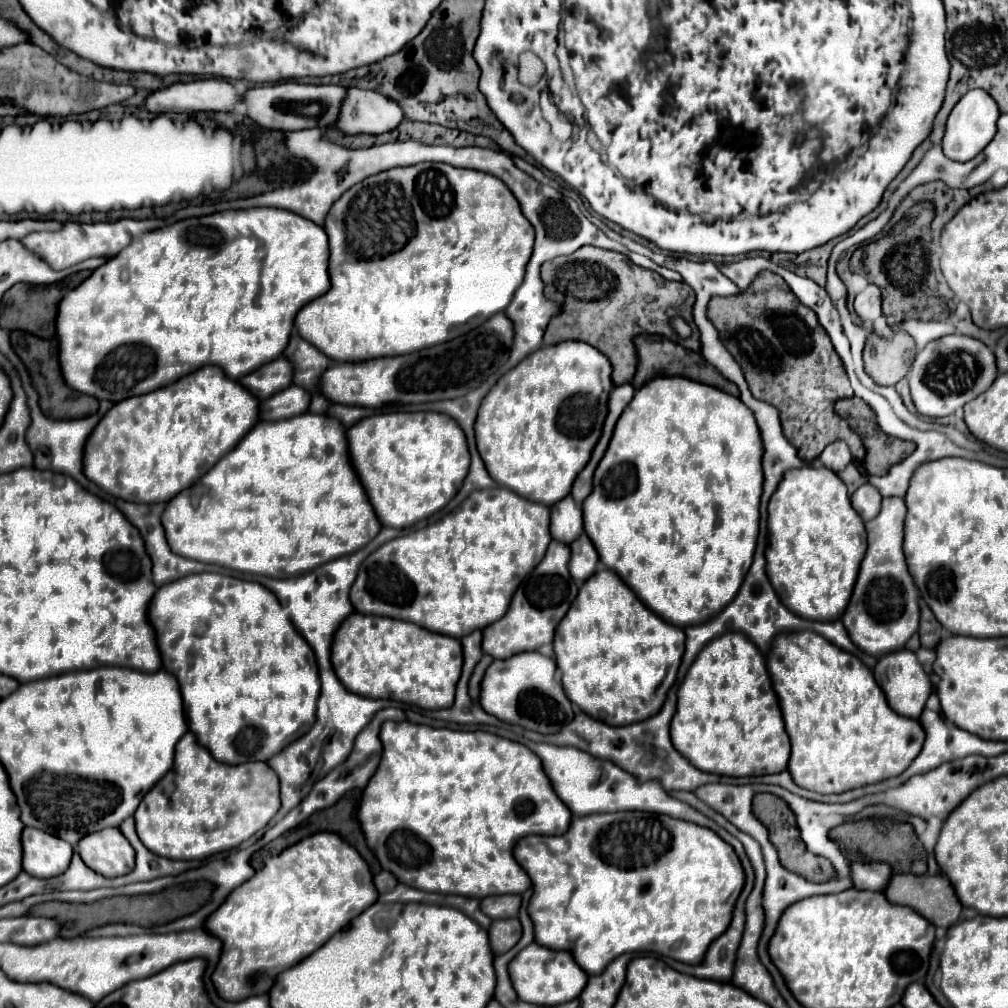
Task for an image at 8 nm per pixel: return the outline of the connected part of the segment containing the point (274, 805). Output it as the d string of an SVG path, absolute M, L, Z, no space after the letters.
M186 732L186 736L182 736L178 742L174 766L170 772L166 772L166 776L142 798L134 818L142 844L146 844L150 852L158 852L158 856L170 856L170 860L194 860L230 850L264 828L280 808L278 776L274 770L270 770L270 766L262 762L246 762L240 766L220 764L210 756L210 752L206 752L206 748L196 742L192 732Z

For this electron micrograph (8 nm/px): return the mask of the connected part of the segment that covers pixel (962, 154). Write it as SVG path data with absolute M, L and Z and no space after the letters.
M984 90L966 92L966 96L962 96L962 100L954 106L954 110L950 112L950 116L946 120L946 132L942 138L944 156L950 160L956 160L956 162L972 160L994 138L998 116L1000 116L1000 110L992 96L988 96Z

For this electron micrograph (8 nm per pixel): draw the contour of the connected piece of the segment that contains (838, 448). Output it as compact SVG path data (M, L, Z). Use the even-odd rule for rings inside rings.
M832 442L824 448L824 452L820 454L820 462L832 470L832 472L842 472L850 462L852 462L852 454L846 442Z

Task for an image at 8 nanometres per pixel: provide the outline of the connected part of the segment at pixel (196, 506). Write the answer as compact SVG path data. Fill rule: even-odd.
M300 414L288 420L278 420L278 422L258 422L244 438L242 444L238 444L238 448L234 448L234 452L228 452L226 456L222 456L222 460L218 460L218 464L214 464L214 468L210 468L210 472L206 472L206 476L202 476L202 480L198 480L198 484L194 484L192 488L186 488L186 492L180 492L178 496L174 496L164 512L162 512L162 526L166 532L166 540L170 544L170 550L174 554L186 556L190 560L198 560L198 562L212 562L212 564L220 564L232 570L240 570L240 572L250 572L250 574L262 574L262 576L298 576L302 572L308 572L312 568L316 568L318 564L326 564L330 560L336 560L340 556L346 556L350 552L356 552L358 548L366 546L382 528L382 524L378 522L368 496L362 488L362 484L358 482L358 476L354 472L354 468L350 466L350 458L346 456L348 448L346 448L346 434L344 434L344 426L328 416L316 416L316 414Z

